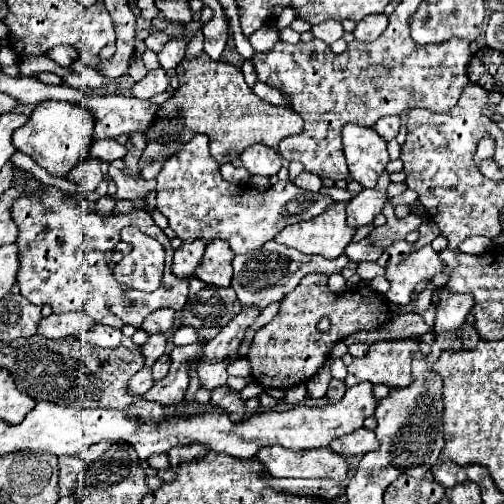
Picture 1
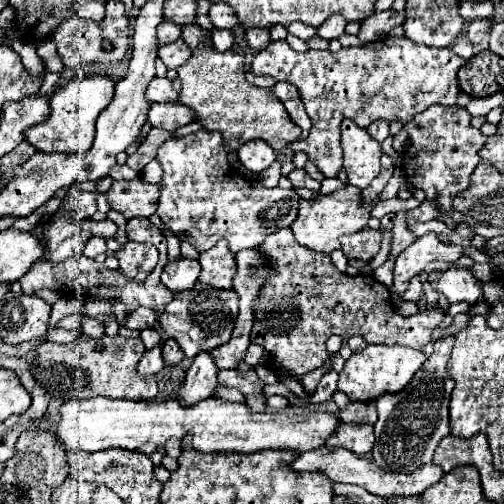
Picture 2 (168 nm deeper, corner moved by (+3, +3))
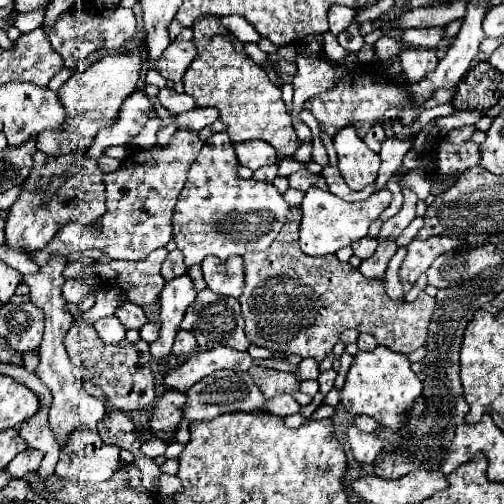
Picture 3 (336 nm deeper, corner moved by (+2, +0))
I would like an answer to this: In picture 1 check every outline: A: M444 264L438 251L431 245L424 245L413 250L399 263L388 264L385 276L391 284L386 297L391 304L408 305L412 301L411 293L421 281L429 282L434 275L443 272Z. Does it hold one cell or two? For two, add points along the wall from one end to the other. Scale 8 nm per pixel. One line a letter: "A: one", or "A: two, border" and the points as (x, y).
A: one

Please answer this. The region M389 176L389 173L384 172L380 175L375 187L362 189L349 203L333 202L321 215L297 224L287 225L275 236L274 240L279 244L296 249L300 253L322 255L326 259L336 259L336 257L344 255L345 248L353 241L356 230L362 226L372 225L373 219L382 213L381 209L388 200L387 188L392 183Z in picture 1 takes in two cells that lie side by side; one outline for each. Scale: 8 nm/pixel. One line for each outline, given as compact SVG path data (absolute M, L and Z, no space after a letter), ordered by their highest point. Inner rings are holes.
M384 172L380 175L377 185L371 189L362 189L355 198L346 205L346 220L349 226L359 229L362 226L370 226L373 219L382 213L387 199L387 188L390 183L390 174Z
M344 201L333 202L321 215L297 224L287 225L275 236L274 240L303 254L317 254L326 259L336 259L336 257L344 255L345 248L353 241L356 232L356 229L349 226L346 220L347 204Z

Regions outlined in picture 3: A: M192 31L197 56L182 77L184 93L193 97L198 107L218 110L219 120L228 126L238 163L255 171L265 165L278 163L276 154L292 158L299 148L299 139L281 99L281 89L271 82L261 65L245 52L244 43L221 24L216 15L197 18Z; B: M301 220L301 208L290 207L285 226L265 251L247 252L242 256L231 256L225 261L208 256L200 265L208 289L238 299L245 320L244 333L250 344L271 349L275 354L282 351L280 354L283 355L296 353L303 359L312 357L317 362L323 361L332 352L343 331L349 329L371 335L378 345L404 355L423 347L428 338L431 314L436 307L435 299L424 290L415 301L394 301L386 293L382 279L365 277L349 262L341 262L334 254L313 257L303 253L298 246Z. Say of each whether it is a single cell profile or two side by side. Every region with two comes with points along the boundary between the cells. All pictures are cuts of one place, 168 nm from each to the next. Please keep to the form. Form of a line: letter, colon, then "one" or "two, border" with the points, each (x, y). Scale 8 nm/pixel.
A: two, border (233, 144), (235, 142), (260, 138), (266, 140), (276, 153)
B: two, border (242, 256), (244, 280), (243, 288), (238, 298)

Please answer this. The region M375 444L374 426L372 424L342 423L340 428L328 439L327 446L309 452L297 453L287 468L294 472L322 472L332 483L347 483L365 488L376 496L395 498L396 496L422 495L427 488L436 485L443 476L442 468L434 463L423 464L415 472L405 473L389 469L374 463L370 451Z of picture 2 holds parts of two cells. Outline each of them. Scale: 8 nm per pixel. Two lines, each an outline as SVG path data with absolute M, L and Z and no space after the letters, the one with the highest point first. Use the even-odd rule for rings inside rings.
M342 423L340 428L328 439L327 447L344 448L356 455L370 456L375 444L374 426L372 424Z
M322 446L320 449L309 450L309 452L297 453L292 463L287 463L287 468L294 472L322 472L332 483L347 483L365 488L376 496L395 498L396 496L422 495L427 488L436 485L443 476L442 468L434 463L423 464L415 472L405 473L389 469L374 463L370 456L356 455L355 452L344 448L329 448Z

